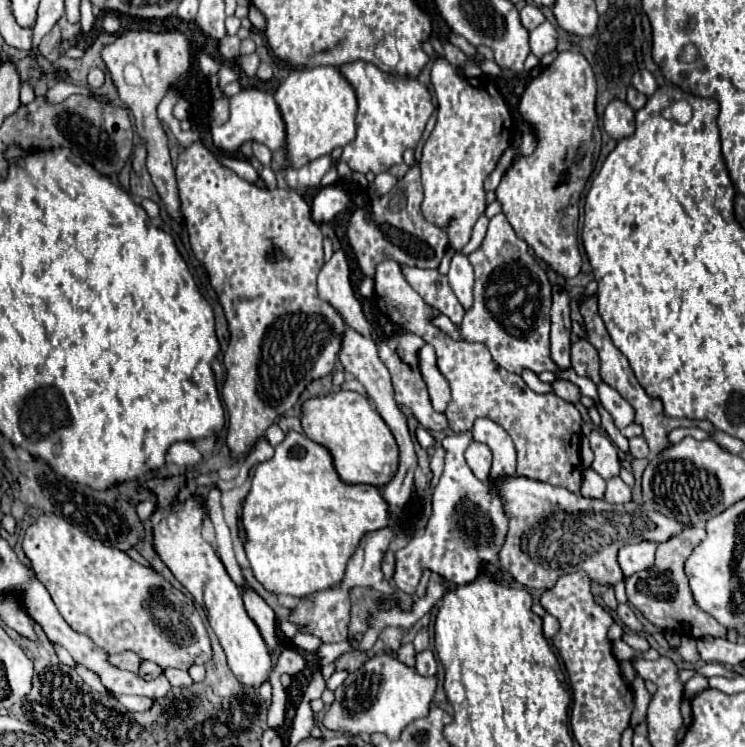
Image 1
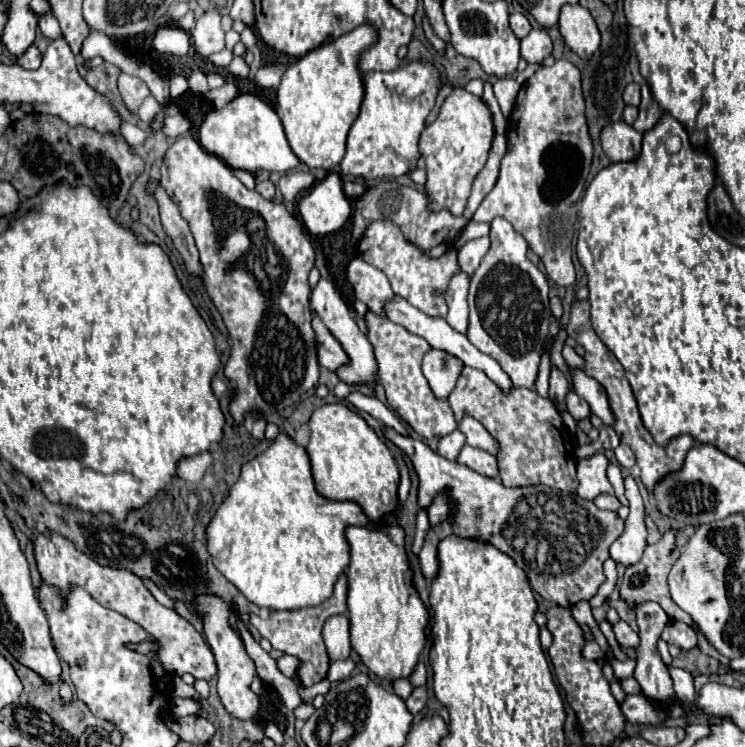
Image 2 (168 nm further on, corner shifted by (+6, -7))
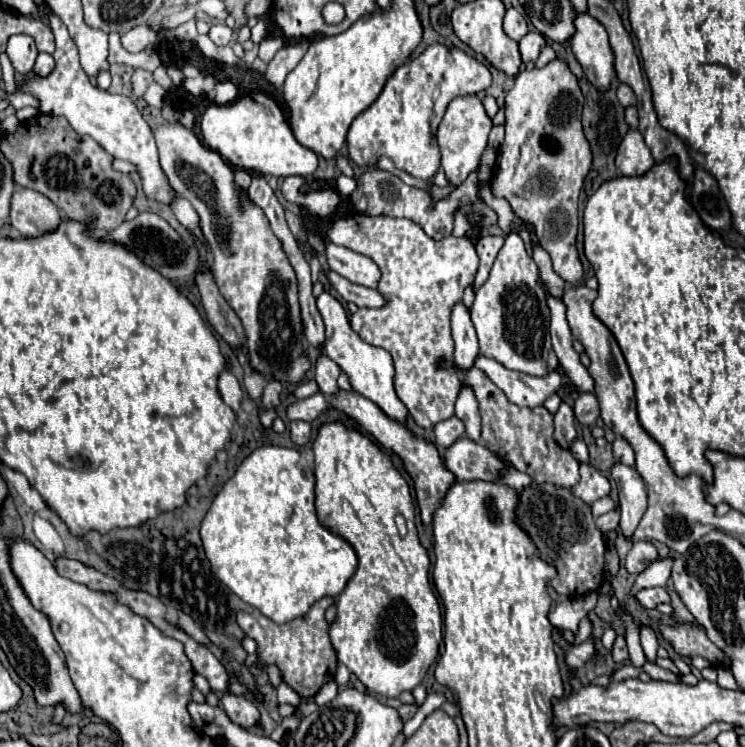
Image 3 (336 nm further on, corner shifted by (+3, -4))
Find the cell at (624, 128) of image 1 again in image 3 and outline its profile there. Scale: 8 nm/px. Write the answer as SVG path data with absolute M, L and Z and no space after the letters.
M629 130L617 154L617 168L623 176L643 176L653 168L651 152L637 130Z

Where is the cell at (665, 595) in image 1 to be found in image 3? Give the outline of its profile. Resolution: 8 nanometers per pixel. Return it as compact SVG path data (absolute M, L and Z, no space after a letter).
M633 542L633 548L627 554L627 570L629 572L643 572L651 562L647 556L657 556L657 550L651 542Z

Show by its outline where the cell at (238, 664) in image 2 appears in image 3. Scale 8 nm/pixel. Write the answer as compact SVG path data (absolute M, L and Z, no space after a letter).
M225 692L223 700L221 700L221 706L227 712L227 716L235 724L239 724L243 728L251 728L251 726L255 726L259 722L257 706L253 702L249 702L249 700L245 700L243 696L235 696L235 694Z

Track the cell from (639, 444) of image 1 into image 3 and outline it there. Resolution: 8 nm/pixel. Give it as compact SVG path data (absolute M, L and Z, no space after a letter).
M617 436L615 442L613 442L613 456L615 456L615 460L621 462L621 464L627 464L627 466L633 466L633 464L635 464L633 448L631 448L629 442L625 442L621 436Z

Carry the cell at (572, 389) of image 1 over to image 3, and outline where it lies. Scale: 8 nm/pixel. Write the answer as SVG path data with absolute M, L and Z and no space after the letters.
M581 392L573 404L573 410L583 426L591 426L599 418L599 402L593 392Z

